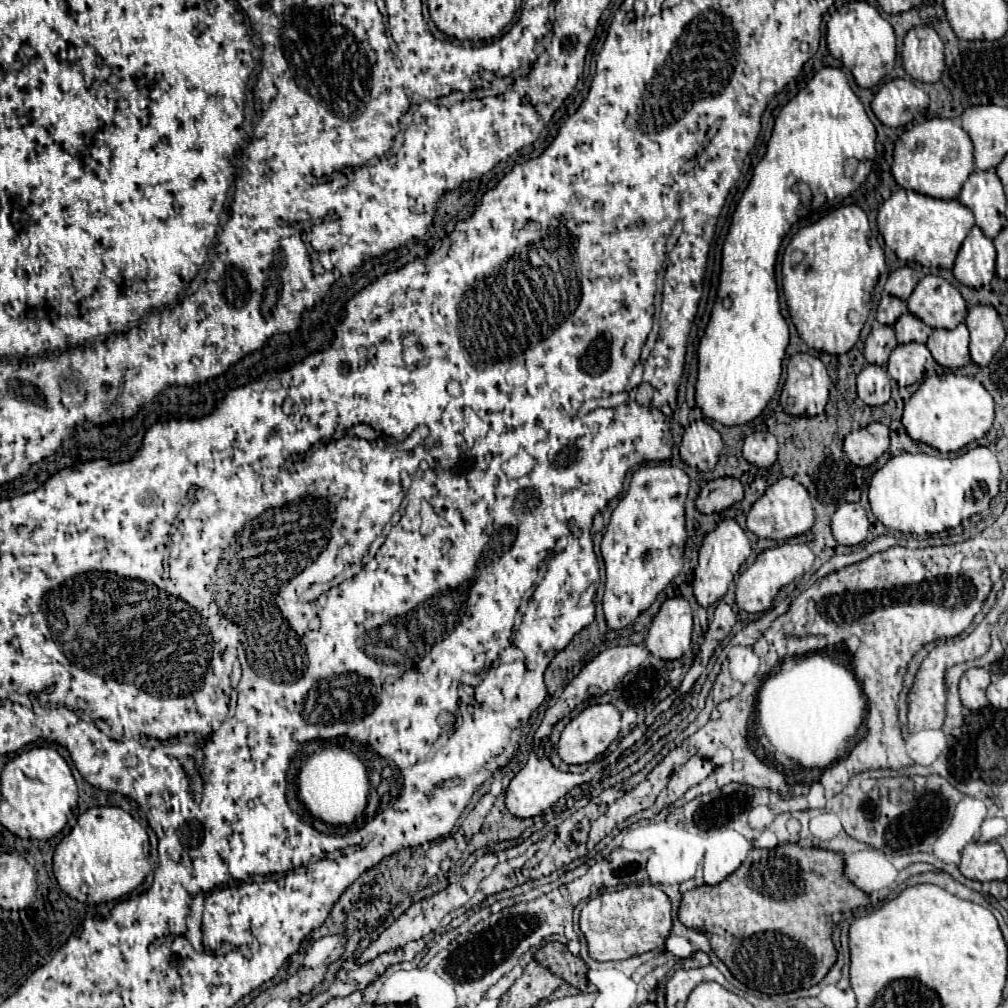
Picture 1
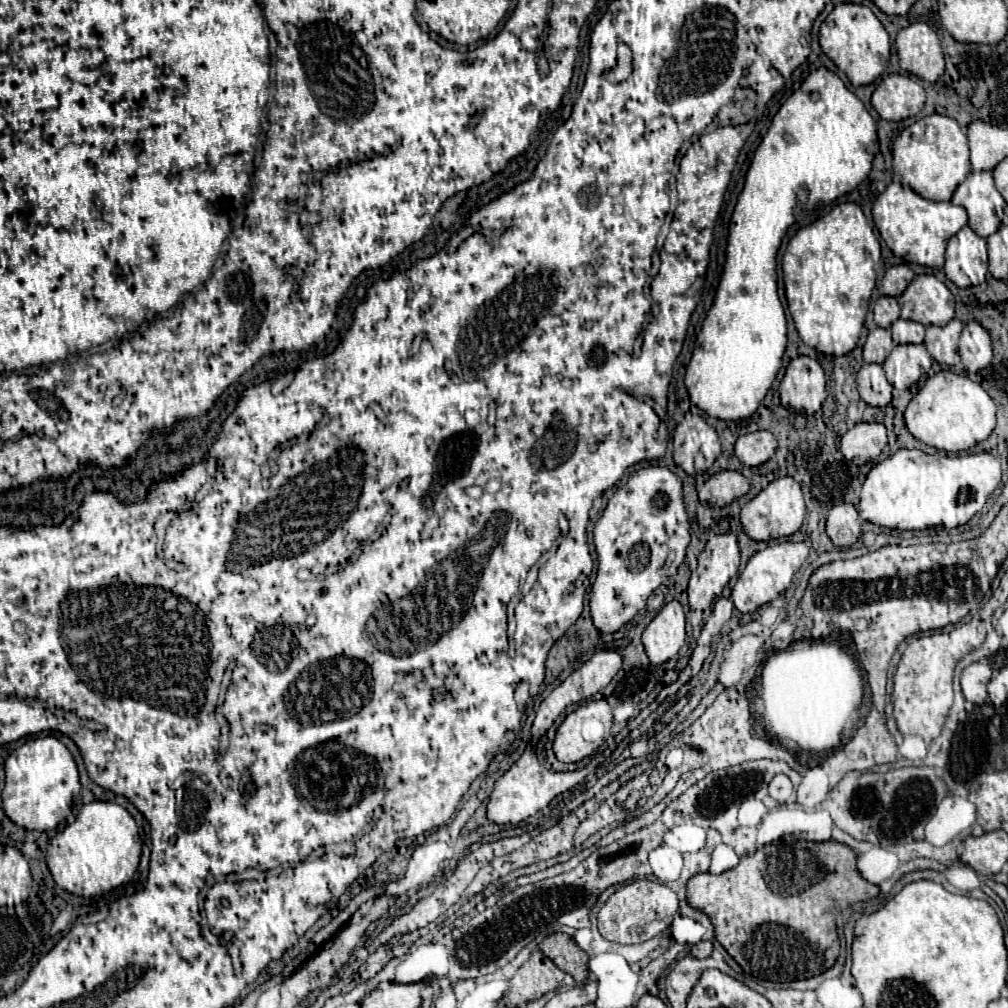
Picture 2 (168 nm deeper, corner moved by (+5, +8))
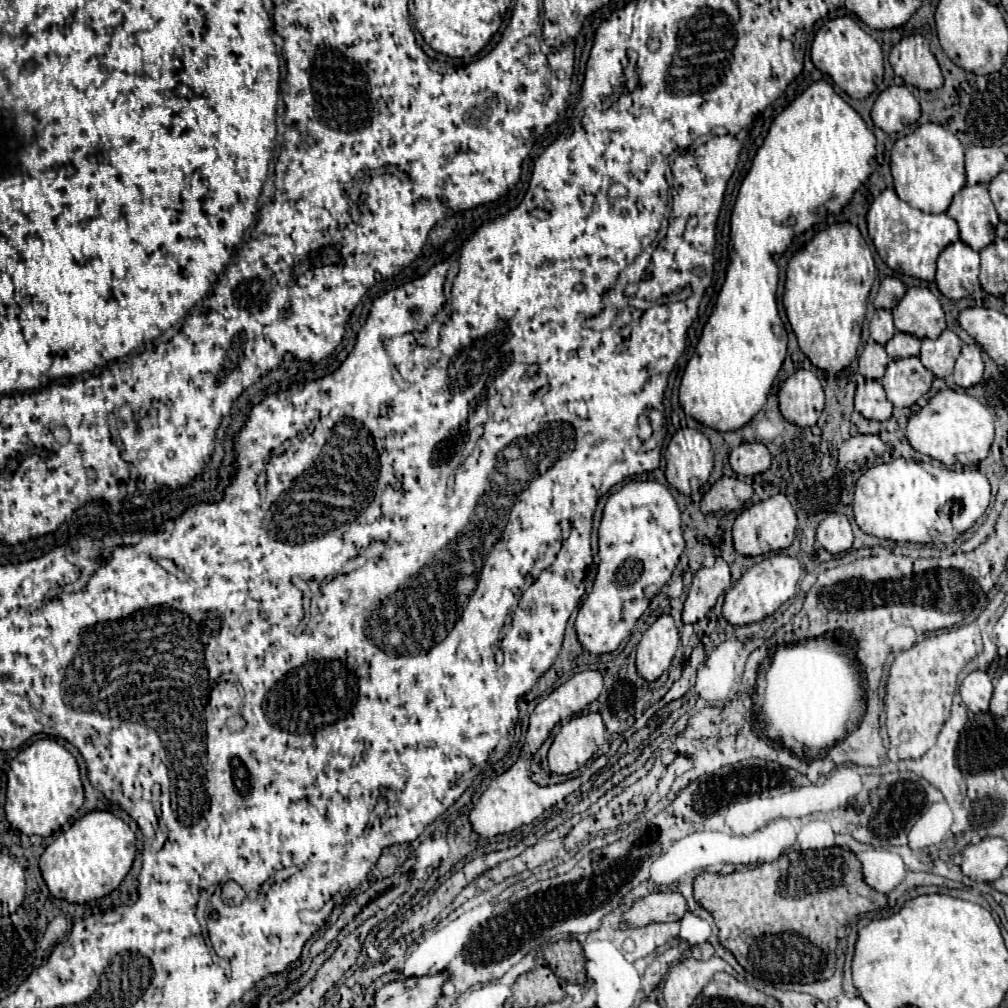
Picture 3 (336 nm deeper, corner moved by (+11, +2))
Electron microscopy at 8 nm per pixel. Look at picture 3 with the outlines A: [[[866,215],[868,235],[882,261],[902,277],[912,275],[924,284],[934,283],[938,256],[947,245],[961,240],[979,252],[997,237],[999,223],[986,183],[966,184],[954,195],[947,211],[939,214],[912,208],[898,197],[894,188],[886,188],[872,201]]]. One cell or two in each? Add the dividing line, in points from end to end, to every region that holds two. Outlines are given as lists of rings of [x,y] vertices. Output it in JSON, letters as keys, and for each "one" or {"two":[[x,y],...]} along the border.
{"A":{"two":[[945,214],[950,216],[957,224],[959,239]]}}

